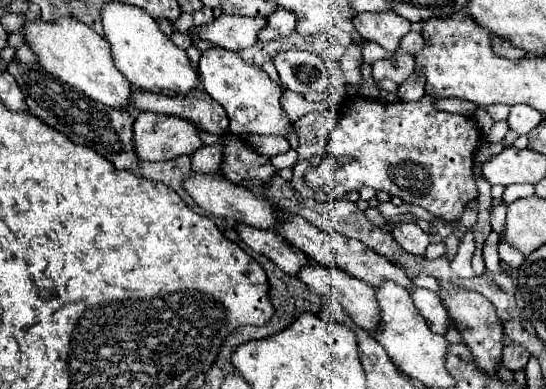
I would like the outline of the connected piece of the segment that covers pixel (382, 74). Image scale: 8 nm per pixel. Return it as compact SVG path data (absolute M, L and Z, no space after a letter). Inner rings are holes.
M395 51L395 55L391 59L375 61L371 67L373 67L373 77L377 81L391 79L401 85L409 75L415 73L415 57L407 55L403 51Z

